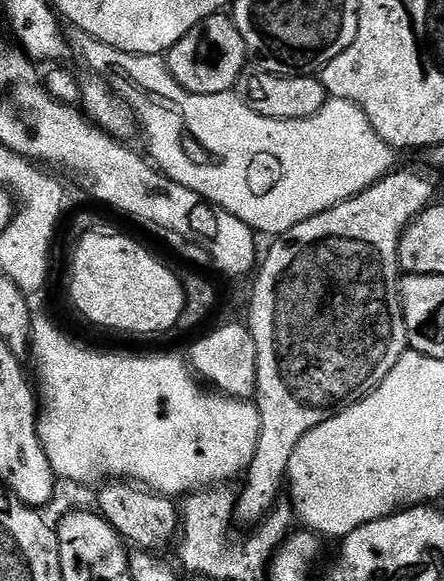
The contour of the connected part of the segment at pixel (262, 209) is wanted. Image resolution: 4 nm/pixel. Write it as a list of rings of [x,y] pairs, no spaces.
[[[75,30],[73,34],[73,54],[75,56],[78,54],[94,70],[91,72],[97,78],[103,81],[109,80],[113,90],[121,95],[131,107],[136,109],[141,130],[144,132],[144,135],[146,131],[146,143],[150,146],[150,152],[148,152],[149,158],[153,160],[158,170],[172,181],[176,181],[180,185],[187,187],[189,191],[200,193],[200,197],[204,197],[207,201],[214,204],[215,207],[232,213],[232,217],[240,217],[240,221],[244,221],[244,225],[248,225],[259,236],[270,235],[269,237],[277,237],[282,235],[288,229],[300,225],[300,221],[308,221],[308,217],[316,217],[320,213],[324,213],[344,201],[348,201],[353,195],[359,195],[362,191],[367,191],[373,183],[378,183],[385,175],[390,174],[392,168],[395,166],[395,152],[376,133],[376,129],[372,129],[372,125],[368,121],[366,114],[352,101],[327,98],[326,104],[312,117],[293,119],[292,121],[260,117],[256,113],[252,113],[252,109],[248,109],[248,105],[244,105],[238,100],[237,94],[234,93],[224,95],[193,95],[192,92],[184,89],[174,80],[172,73],[166,67],[166,60],[162,55],[129,55],[123,51],[117,51],[112,45],[104,45],[104,41],[100,41],[83,31]]]

